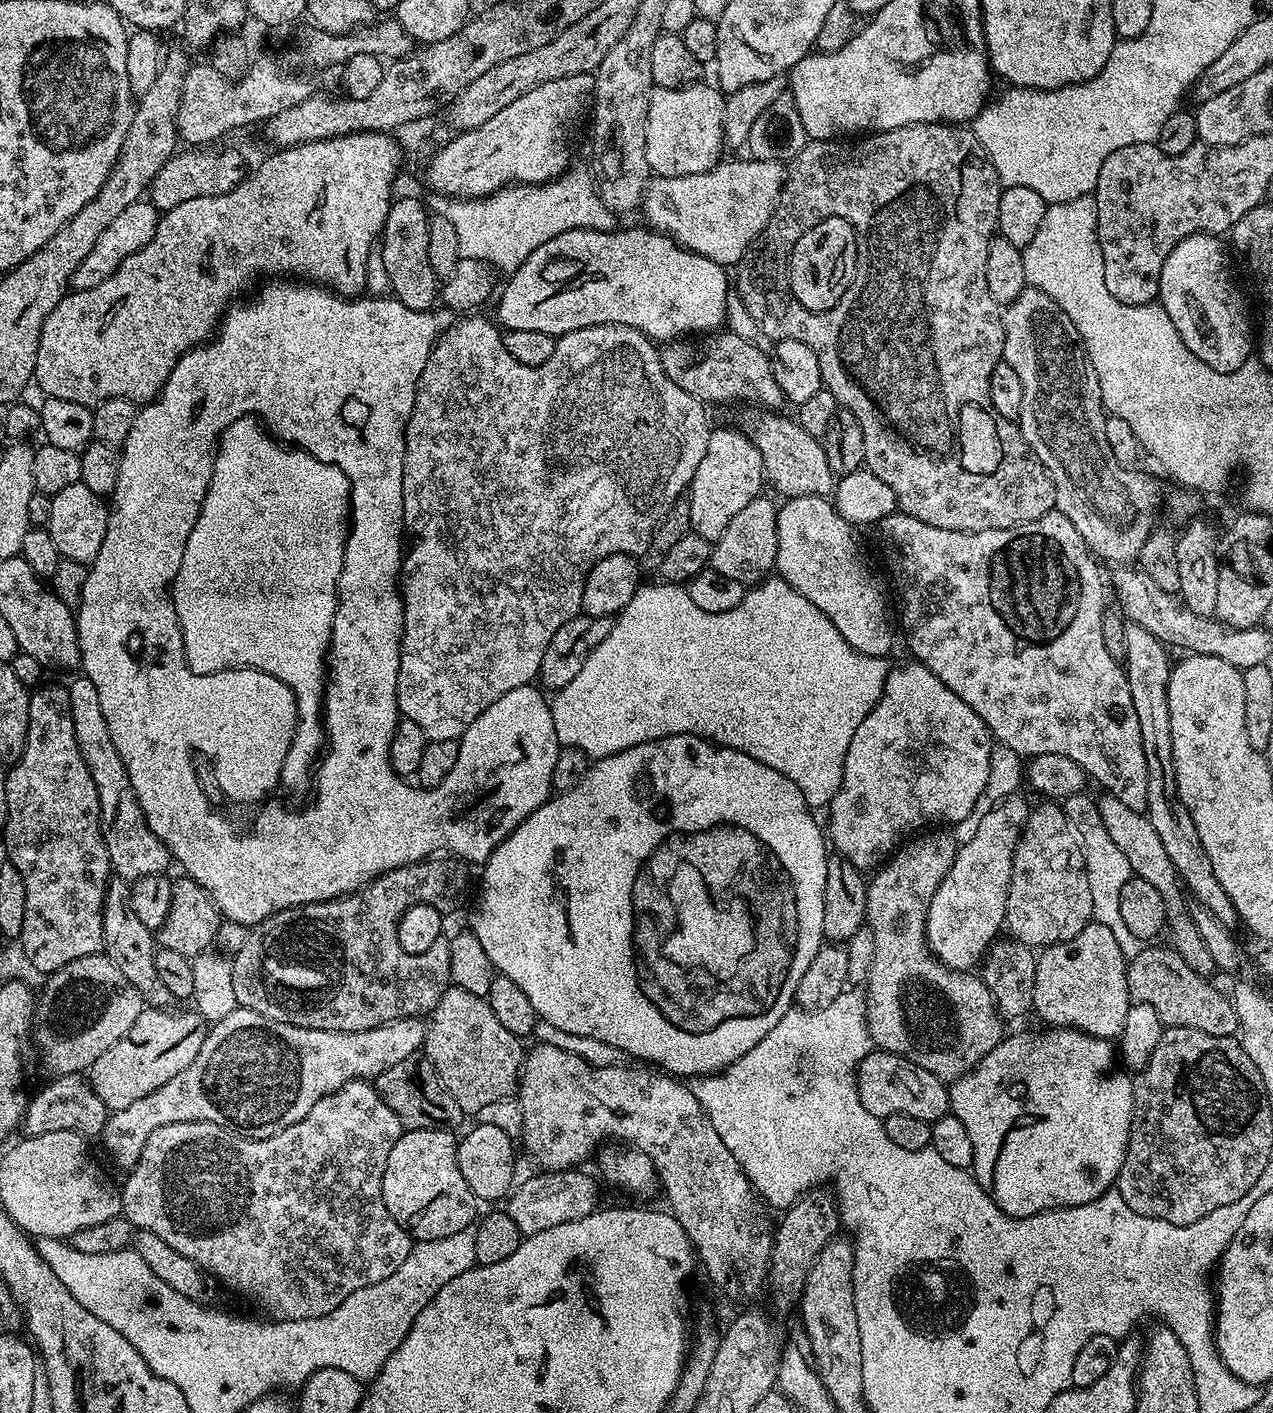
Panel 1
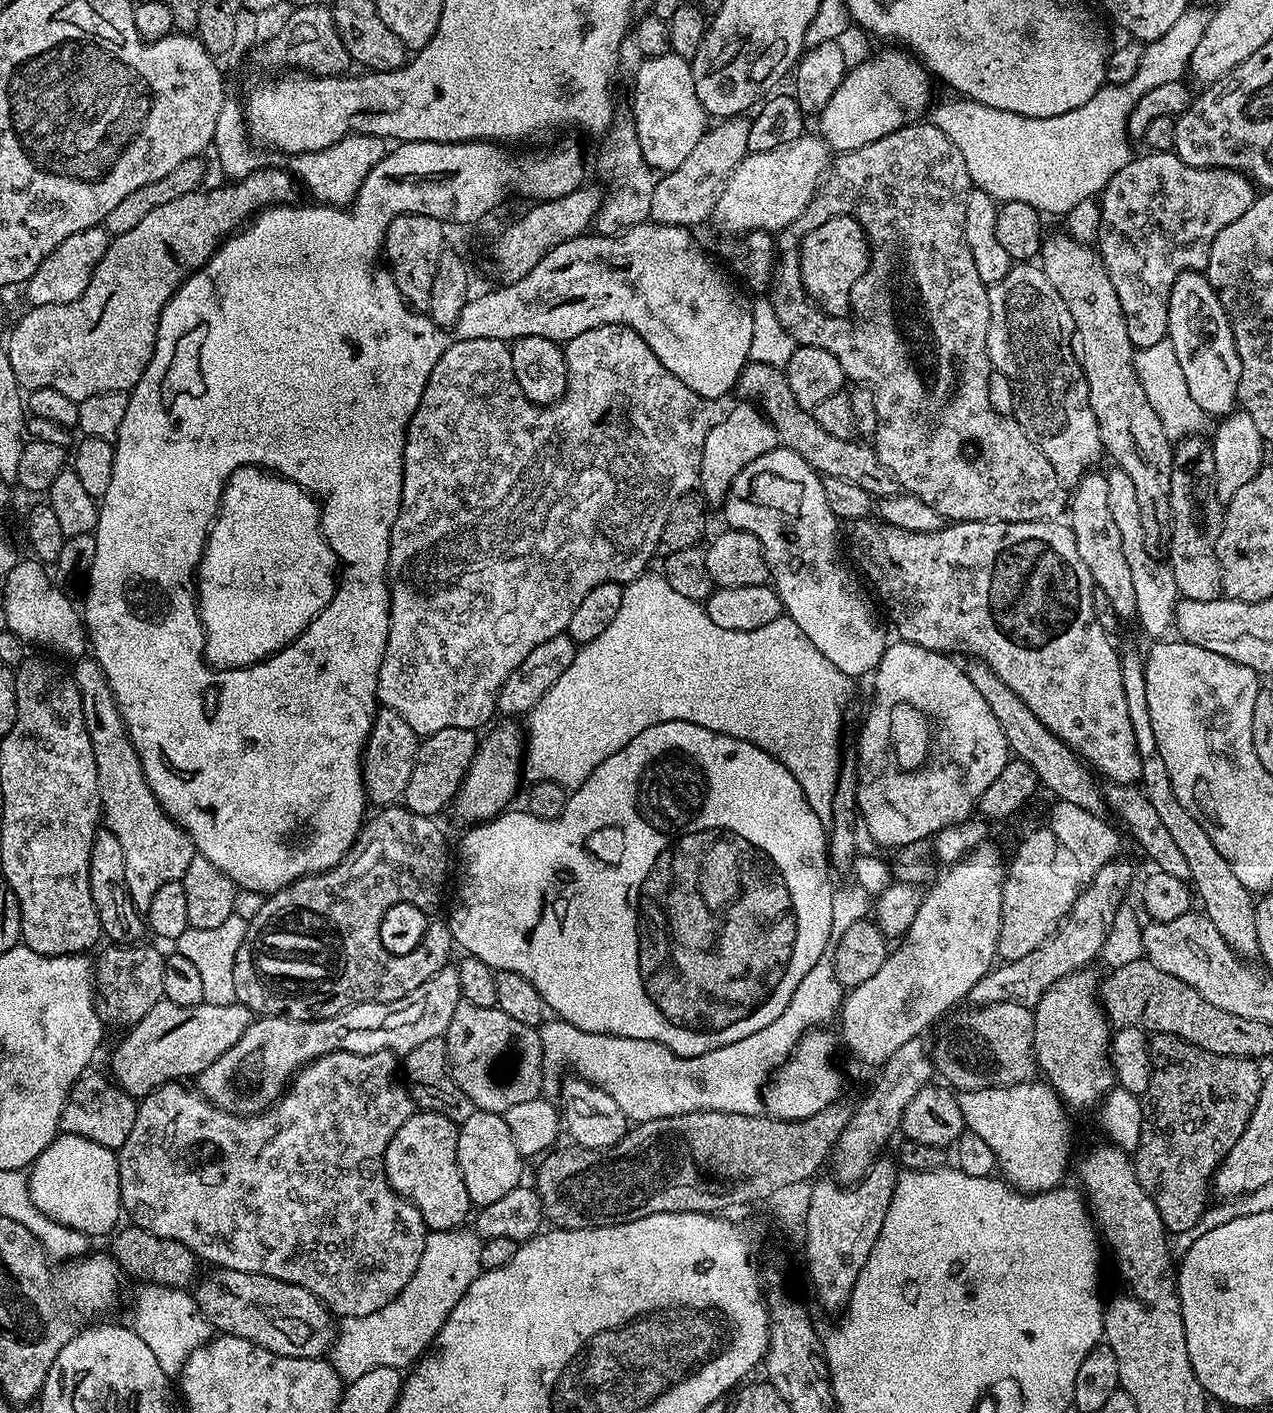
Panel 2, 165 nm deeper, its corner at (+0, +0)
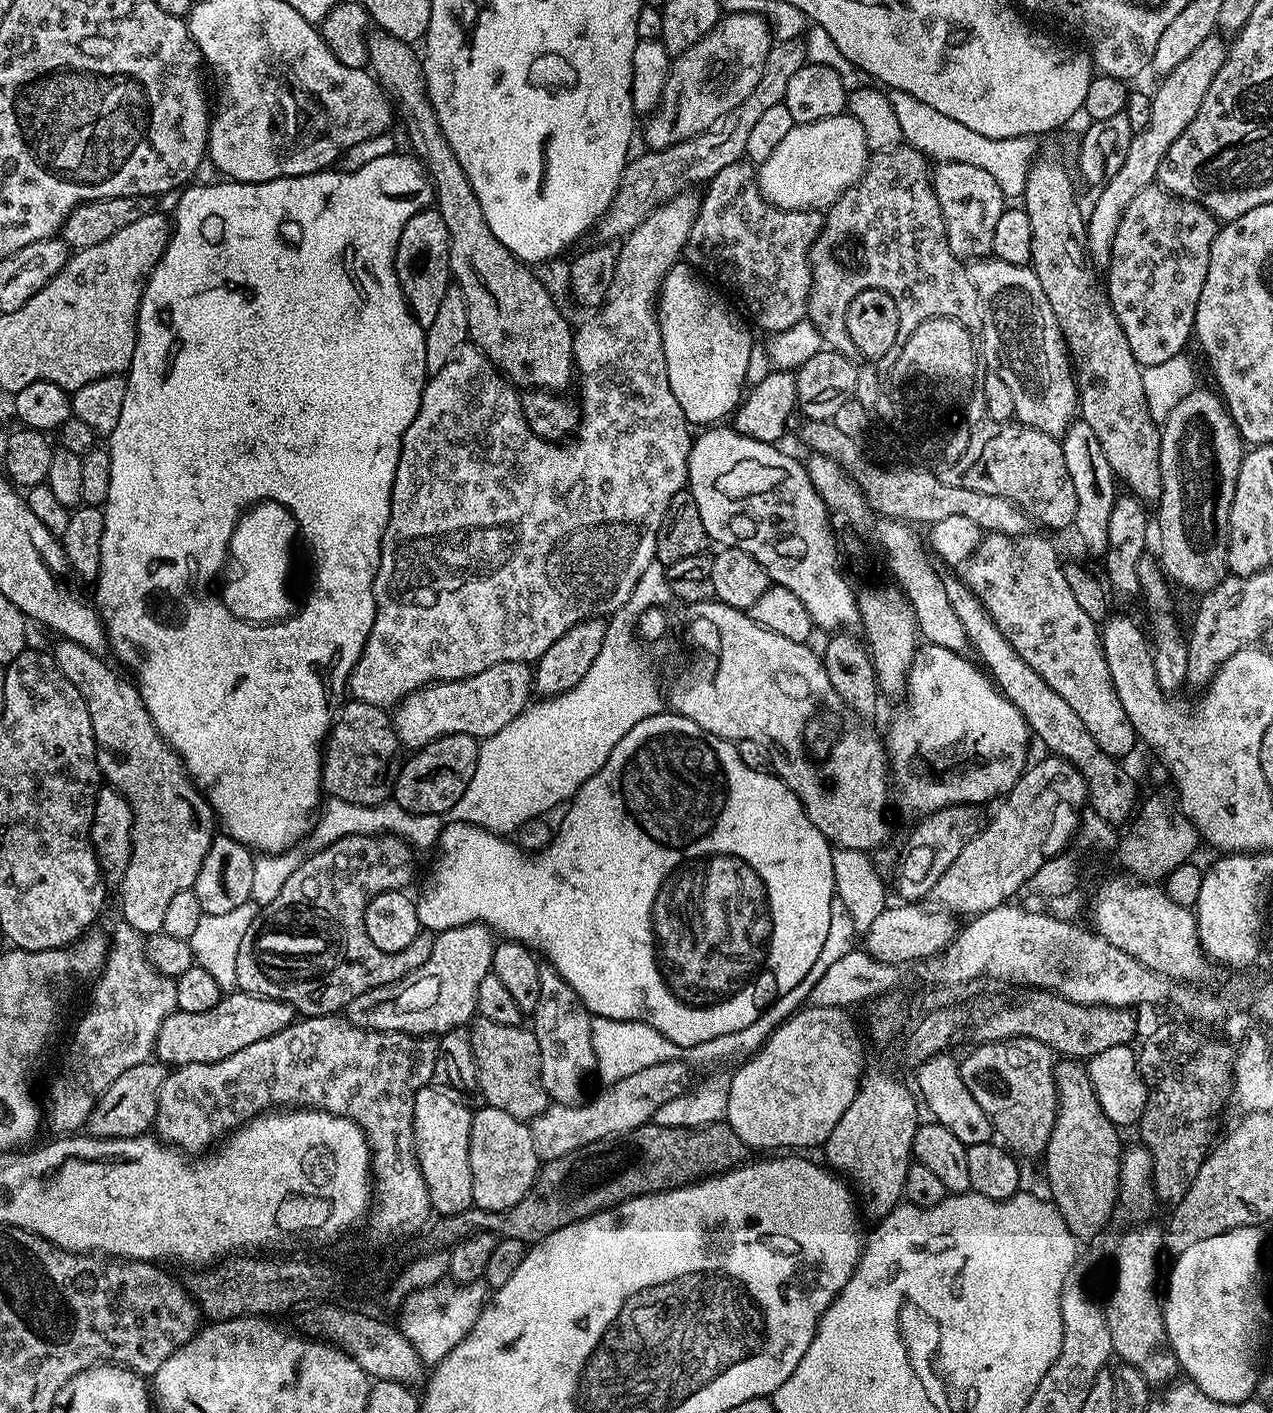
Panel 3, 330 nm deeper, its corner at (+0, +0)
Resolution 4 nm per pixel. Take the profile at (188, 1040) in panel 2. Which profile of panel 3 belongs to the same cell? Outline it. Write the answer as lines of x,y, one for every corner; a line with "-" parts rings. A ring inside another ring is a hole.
237,990
221,998
214,1010
202,1010
202,1014
172,1012
166,1022
162,1022
162,1030
158,1030
154,1056
165,1066
218,1062
222,1058
230,1058
230,1054
238,1054
238,1050
246,1050
246,1046
254,1042
262,1042
262,1038
270,1038
286,1030
297,1016
295,1008
280,1000
251,996

